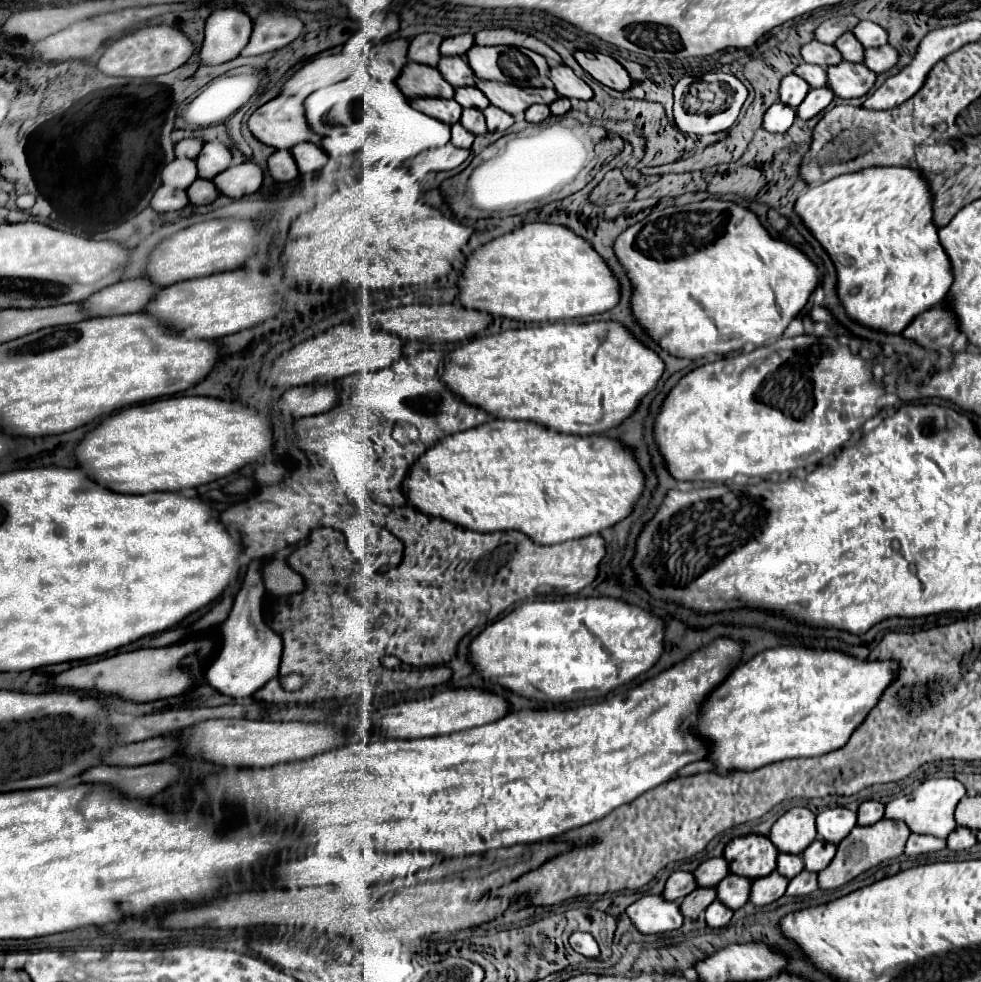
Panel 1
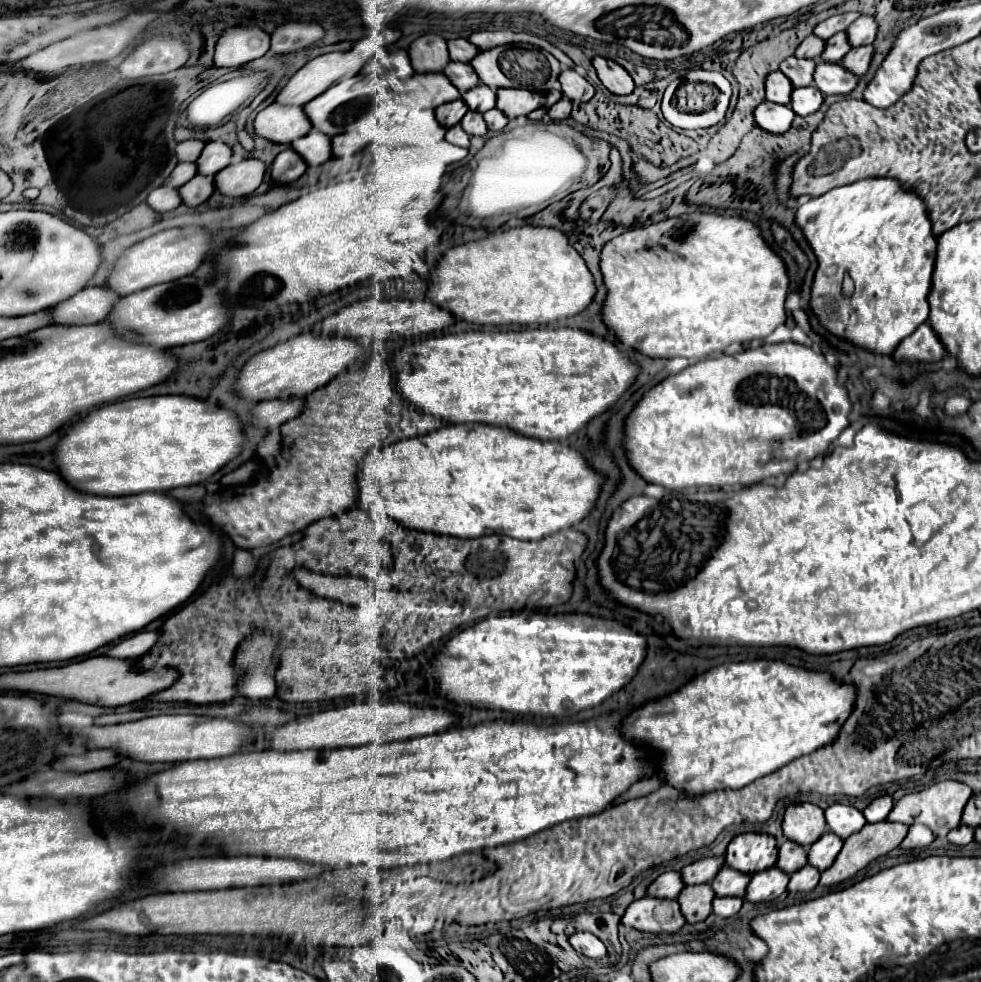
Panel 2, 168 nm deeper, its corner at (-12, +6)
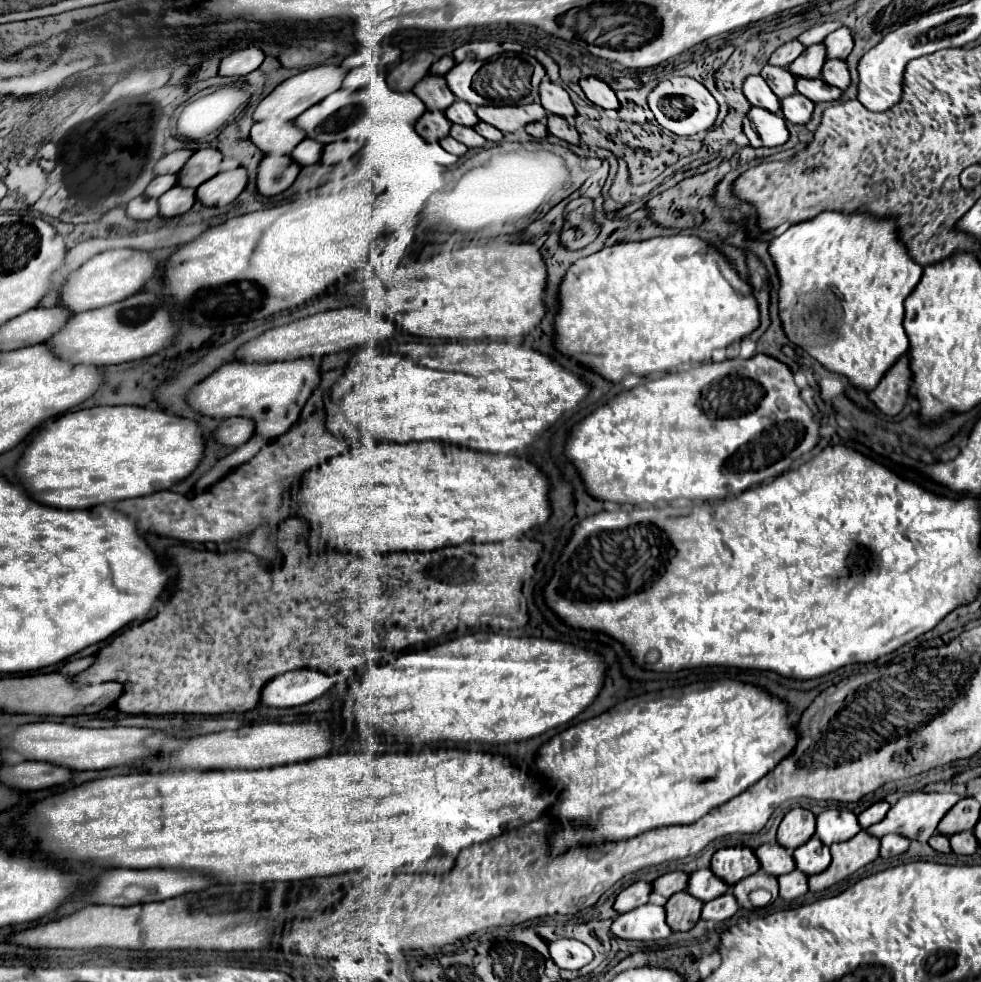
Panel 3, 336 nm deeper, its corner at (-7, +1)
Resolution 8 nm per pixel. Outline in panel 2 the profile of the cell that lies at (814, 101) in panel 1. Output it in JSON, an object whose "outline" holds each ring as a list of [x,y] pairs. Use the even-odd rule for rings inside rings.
{"outline":[[[810,85],[810,87],[802,87],[802,89],[794,89],[790,107],[796,115],[806,117],[806,115],[816,113],[820,109],[822,101],[824,101],[824,95],[814,85]]]}

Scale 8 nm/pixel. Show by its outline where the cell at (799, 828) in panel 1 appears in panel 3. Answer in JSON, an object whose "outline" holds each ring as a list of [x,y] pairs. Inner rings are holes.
{"outline":[[[793,808],[785,814],[777,830],[777,842],[787,850],[795,850],[815,834],[815,814],[805,808]]]}

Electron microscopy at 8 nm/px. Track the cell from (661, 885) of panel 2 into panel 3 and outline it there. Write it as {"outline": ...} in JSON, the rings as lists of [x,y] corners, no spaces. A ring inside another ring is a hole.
{"outline":[[[635,882],[635,884],[631,884],[629,888],[625,888],[617,896],[615,910],[619,914],[623,914],[623,912],[629,912],[629,910],[633,910],[637,906],[643,906],[643,904],[649,902],[651,892],[653,892],[653,884],[651,882]]]}

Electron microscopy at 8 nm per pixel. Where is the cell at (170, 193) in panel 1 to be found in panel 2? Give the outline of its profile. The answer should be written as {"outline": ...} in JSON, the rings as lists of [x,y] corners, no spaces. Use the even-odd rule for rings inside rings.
{"outline":[[[158,187],[158,189],[152,189],[146,197],[146,203],[158,211],[158,213],[166,213],[166,211],[172,211],[176,209],[182,201],[178,197],[178,191],[176,189],[170,189],[170,187]]]}

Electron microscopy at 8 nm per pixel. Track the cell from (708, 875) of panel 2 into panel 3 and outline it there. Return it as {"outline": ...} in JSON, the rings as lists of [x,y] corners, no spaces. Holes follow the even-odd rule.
{"outline":[[[667,872],[663,876],[659,876],[653,882],[653,890],[665,898],[673,896],[675,892],[683,892],[687,888],[689,882],[689,874],[687,872]]]}

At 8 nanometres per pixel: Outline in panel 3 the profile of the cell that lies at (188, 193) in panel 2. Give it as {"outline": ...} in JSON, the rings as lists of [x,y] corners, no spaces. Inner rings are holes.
{"outline":[[[173,186],[159,198],[159,212],[163,218],[177,218],[189,212],[195,204],[195,190],[185,190],[183,186]]]}

